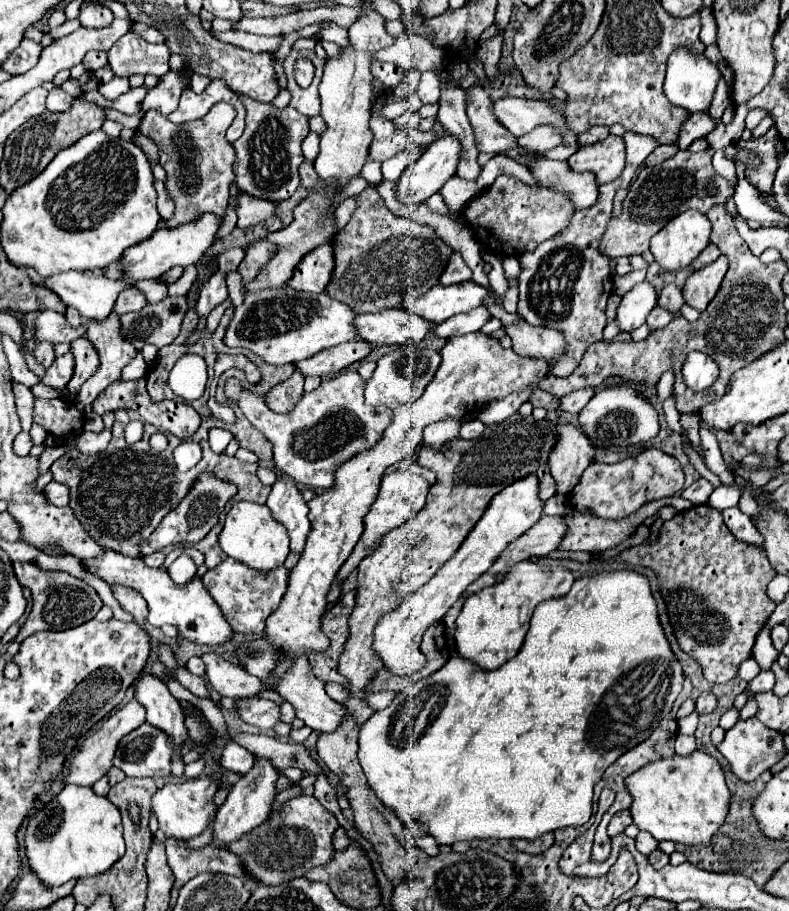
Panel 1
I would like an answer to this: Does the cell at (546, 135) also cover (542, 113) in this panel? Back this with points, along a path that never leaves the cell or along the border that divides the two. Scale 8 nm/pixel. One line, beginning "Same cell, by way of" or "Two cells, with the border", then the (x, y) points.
Two cells, with the border (516, 137), (525, 136), (534, 128), (539, 127), (539, 125), (550, 125), (561, 132), (564, 145)

